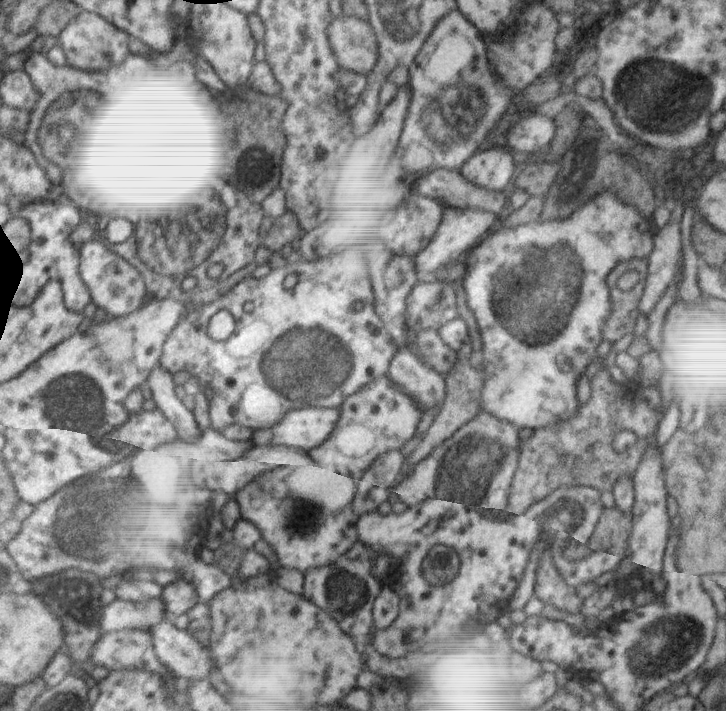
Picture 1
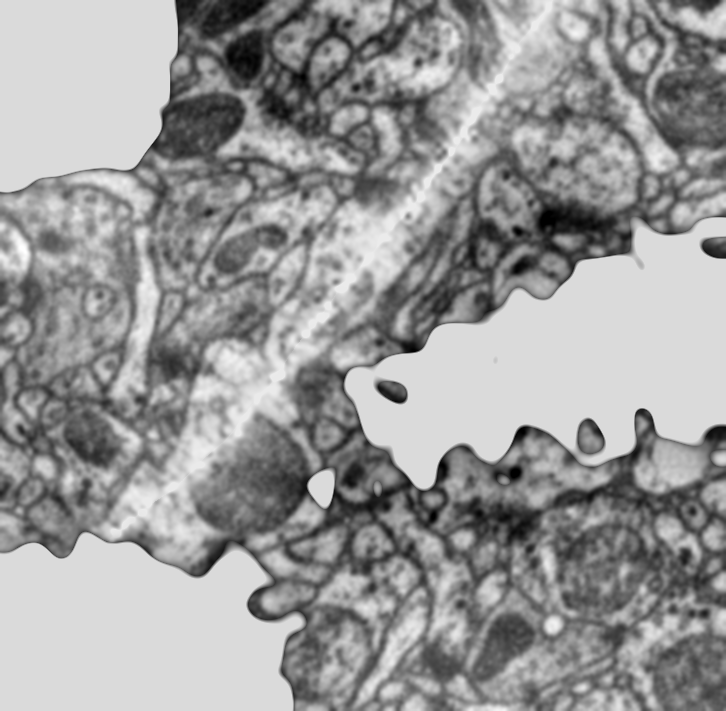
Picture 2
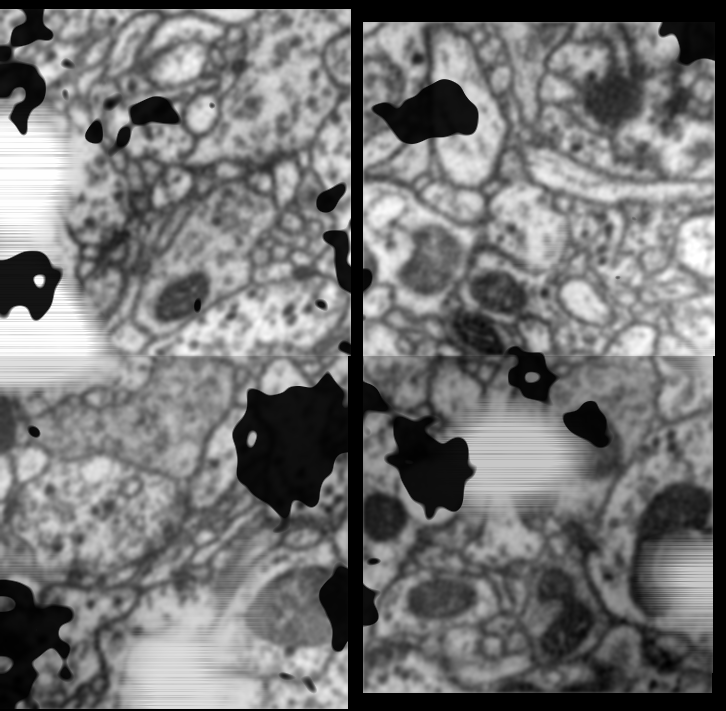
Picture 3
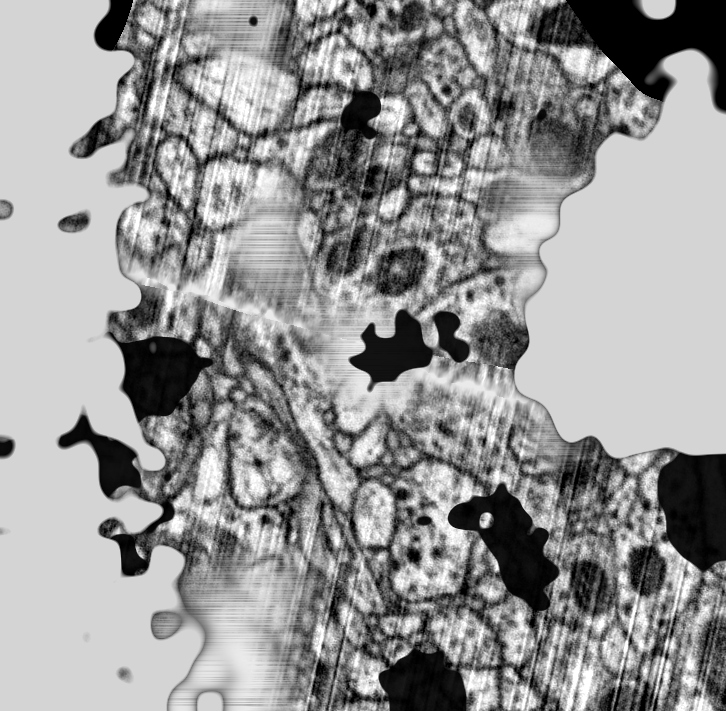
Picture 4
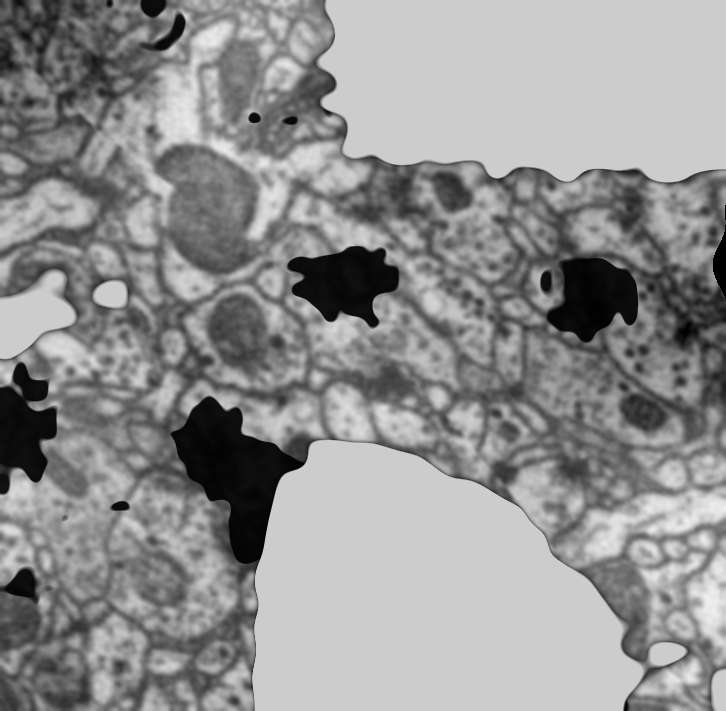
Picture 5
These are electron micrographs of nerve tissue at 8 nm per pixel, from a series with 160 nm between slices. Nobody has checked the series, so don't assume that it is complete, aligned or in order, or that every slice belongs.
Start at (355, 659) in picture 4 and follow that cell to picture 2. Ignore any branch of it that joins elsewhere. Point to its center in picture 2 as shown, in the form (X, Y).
(688, 217)

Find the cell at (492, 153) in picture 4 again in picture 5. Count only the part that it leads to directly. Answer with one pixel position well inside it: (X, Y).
(305, 44)

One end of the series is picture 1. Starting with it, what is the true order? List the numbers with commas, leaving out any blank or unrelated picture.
1, 2, 5, 3, 4

